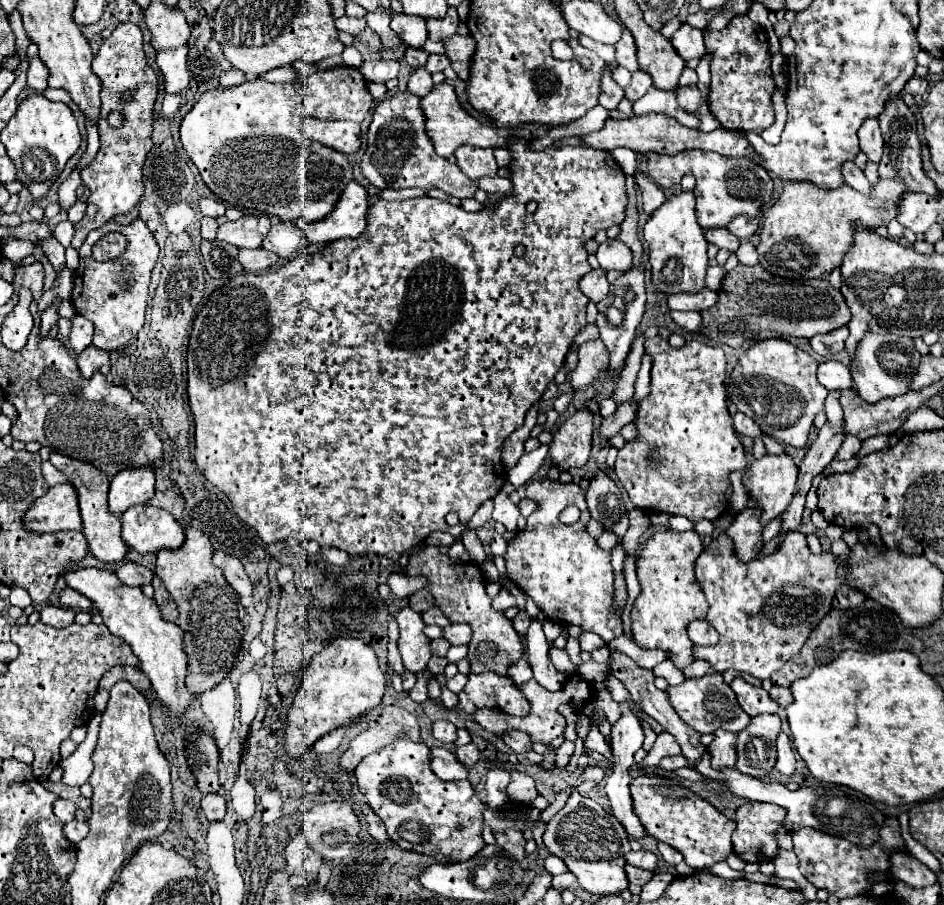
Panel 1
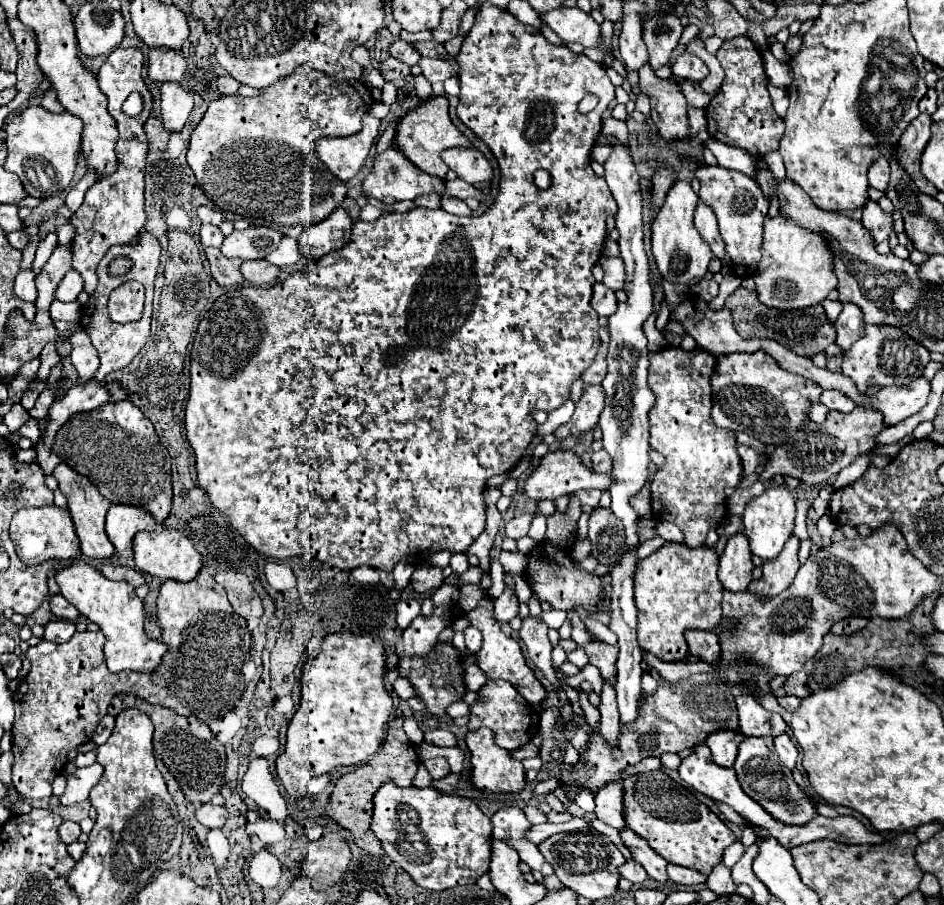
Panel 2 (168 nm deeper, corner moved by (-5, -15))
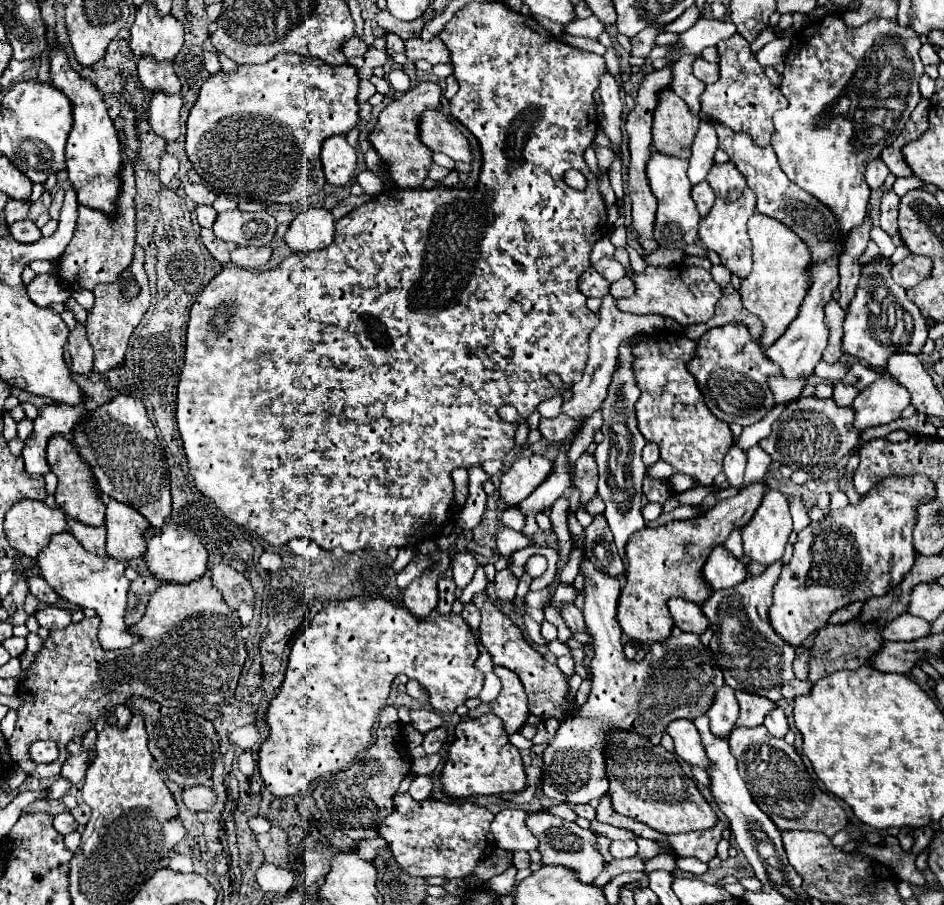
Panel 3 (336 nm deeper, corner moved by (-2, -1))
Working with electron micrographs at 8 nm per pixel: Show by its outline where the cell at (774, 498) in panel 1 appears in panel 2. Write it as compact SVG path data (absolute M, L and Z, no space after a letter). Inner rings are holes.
M770 487L760 497L754 497L744 511L744 527L746 537L750 543L752 555L760 557L762 561L772 561L784 549L784 543L790 539L794 531L794 517L796 517L796 499L786 487Z

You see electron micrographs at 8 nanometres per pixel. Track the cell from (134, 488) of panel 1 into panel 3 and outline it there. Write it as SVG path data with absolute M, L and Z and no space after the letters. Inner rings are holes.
M109 499L105 511L105 527L107 553L113 559L127 563L127 559L141 557L145 553L143 533L149 527L149 521L145 521L137 509Z

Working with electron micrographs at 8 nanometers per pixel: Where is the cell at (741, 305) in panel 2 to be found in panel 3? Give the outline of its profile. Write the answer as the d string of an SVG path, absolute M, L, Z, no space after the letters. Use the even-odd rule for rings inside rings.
M731 283L723 287L723 297L717 301L715 307L715 317L707 323L707 327L721 327L725 323L743 323L749 327L749 333L757 339L763 335L765 329L763 323L757 319L757 315L749 313L741 305L741 295Z

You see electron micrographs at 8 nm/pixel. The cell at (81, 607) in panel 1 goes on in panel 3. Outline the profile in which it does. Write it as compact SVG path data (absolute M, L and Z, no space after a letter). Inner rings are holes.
M33 575L29 577L29 591L43 603L47 605L55 605L61 597L47 585L47 581L43 581L39 575Z

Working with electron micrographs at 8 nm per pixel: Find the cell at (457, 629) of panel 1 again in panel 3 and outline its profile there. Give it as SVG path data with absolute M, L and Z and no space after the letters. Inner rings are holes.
M467 603L467 605L465 605L461 617L463 617L465 623L473 629L473 633L477 633L477 629L479 629L479 621L481 621L481 615L479 615L479 611L477 611L477 607L475 607L473 603Z

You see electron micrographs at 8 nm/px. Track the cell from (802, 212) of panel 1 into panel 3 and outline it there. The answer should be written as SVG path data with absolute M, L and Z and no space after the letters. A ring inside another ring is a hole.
M755 213L749 219L747 227L753 243L753 271L743 281L739 293L743 299L743 307L763 321L765 333L761 335L759 343L763 347L769 347L785 333L785 329L795 321L799 313L799 307L811 283L809 267L813 265L813 257L807 243L801 241L795 231L787 229L787 225L773 217Z

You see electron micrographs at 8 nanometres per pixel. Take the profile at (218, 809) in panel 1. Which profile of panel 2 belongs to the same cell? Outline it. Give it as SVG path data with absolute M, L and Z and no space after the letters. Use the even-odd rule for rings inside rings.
M206 803L206 805L200 805L200 807L196 809L196 819L198 819L204 827L208 827L208 829L220 829L220 827L224 827L226 817L228 817L228 811L226 811L226 807L222 807L222 805Z

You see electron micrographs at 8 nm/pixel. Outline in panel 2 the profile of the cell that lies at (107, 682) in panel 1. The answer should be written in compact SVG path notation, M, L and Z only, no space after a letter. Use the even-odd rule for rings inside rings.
M134 695L116 697L112 701L110 711L114 715L118 715L118 709L130 709L130 707L140 709L142 713L146 713L152 719L152 723L156 727L156 731L154 731L154 753L156 753L158 759L164 761L168 771L180 783L182 793L186 795L186 799L192 805L208 803L218 793L218 789L222 785L222 779L224 779L224 767L226 767L224 747L212 735L210 727L206 723L198 721L196 717L180 717L180 715L172 713L170 709L150 705L150 703L142 701L140 697L134 697Z

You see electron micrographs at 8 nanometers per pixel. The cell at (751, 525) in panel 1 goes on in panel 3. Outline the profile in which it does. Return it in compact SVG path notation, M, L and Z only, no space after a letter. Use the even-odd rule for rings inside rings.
M717 545L717 549L711 551L705 569L703 569L705 581L717 591L717 589L727 589L733 587L747 577L747 567L743 561L739 561L729 549L723 545Z

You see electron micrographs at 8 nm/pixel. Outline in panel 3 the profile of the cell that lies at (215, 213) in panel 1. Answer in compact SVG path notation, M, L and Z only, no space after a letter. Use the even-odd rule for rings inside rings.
M187 183L185 185L185 193L187 193L187 197L193 201L193 203L203 203L203 205L211 205L215 199L217 199L217 195L211 191L211 189L207 189L205 185L195 185L195 183Z

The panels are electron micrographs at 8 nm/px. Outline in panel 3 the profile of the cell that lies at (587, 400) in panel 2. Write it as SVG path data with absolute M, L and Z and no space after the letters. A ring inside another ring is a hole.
M557 415L555 419L541 419L539 431L549 441L563 441L567 437L573 437L577 425L581 425L581 421L567 415Z

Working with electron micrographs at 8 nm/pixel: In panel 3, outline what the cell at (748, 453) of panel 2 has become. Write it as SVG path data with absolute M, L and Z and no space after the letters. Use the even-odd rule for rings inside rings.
M733 445L733 447L729 449L729 453L725 455L725 459L723 459L723 471L725 471L725 475L727 475L727 481L729 481L733 487L737 487L737 489L739 489L741 483L743 483L745 467L747 467L747 453L745 453L741 447Z

